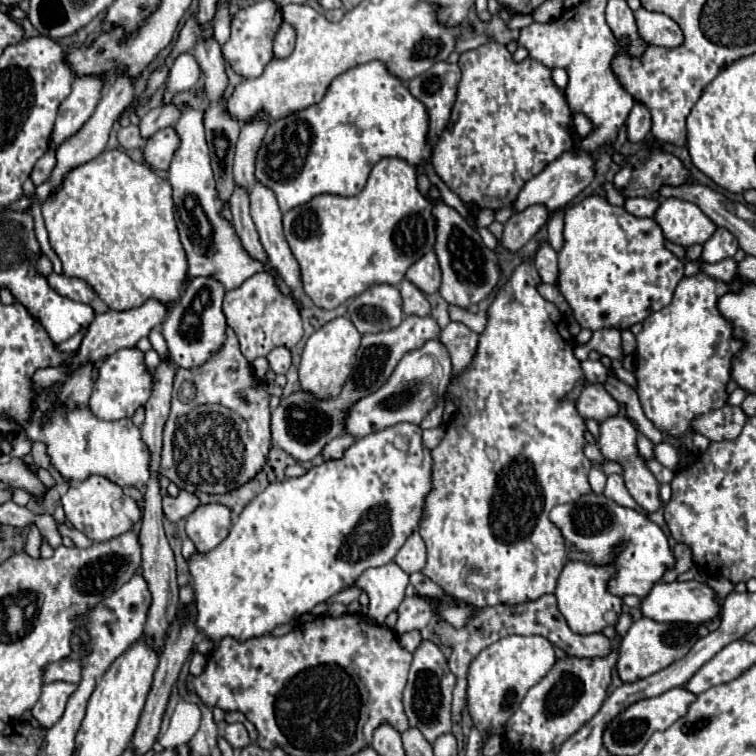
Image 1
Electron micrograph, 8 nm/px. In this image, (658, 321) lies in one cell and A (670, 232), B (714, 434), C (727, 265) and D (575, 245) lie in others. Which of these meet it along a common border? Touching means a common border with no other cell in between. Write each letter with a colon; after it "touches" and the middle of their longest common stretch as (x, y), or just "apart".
A: apart
B: touches (704, 413)
C: touches (715, 278)
D: touches (667, 304)

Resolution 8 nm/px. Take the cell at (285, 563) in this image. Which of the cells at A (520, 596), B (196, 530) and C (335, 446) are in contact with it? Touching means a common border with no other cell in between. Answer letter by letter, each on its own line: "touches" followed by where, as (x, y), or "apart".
A: touches (429, 490)
B: touches (217, 544)
C: touches (343, 454)

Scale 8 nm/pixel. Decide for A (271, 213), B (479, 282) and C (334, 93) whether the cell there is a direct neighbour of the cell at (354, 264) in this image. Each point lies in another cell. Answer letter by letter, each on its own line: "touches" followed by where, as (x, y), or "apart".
A: touches (291, 252)
B: touches (435, 224)
C: touches (355, 194)

